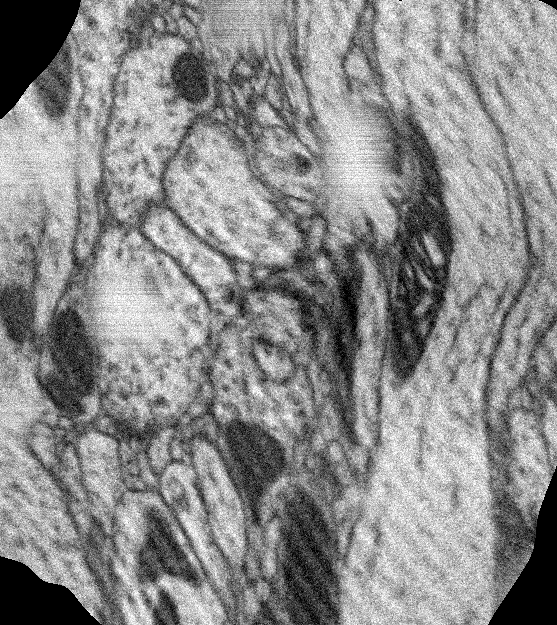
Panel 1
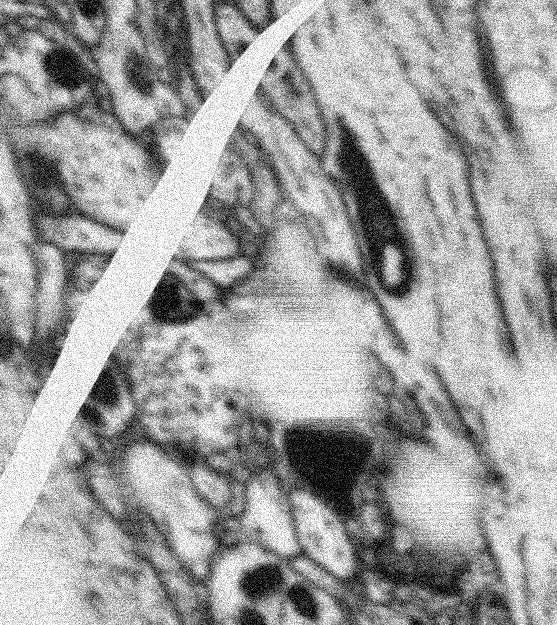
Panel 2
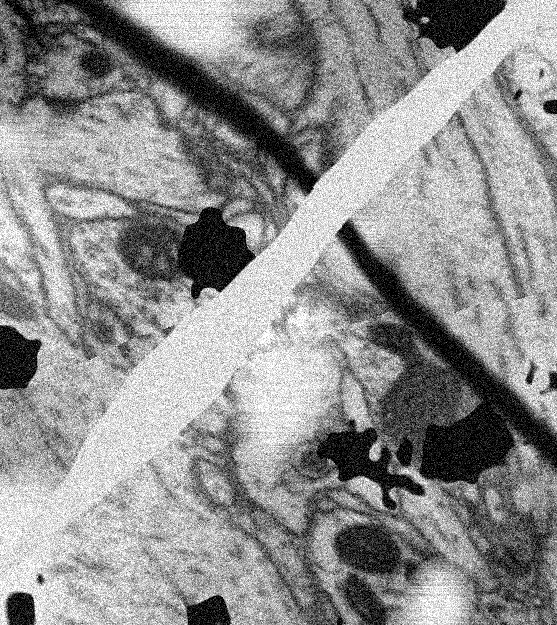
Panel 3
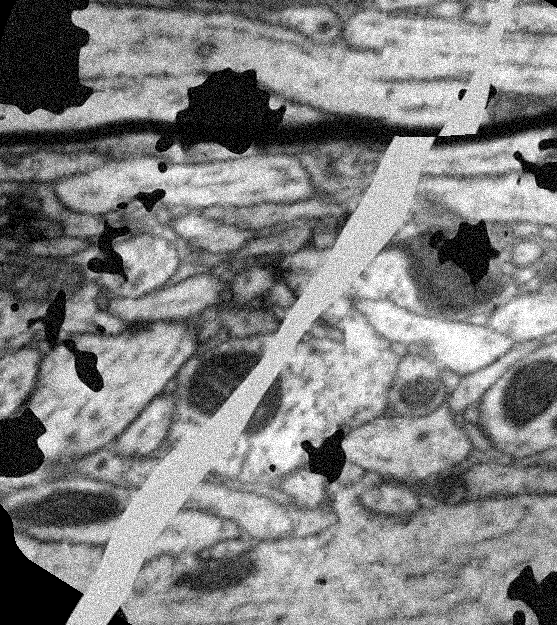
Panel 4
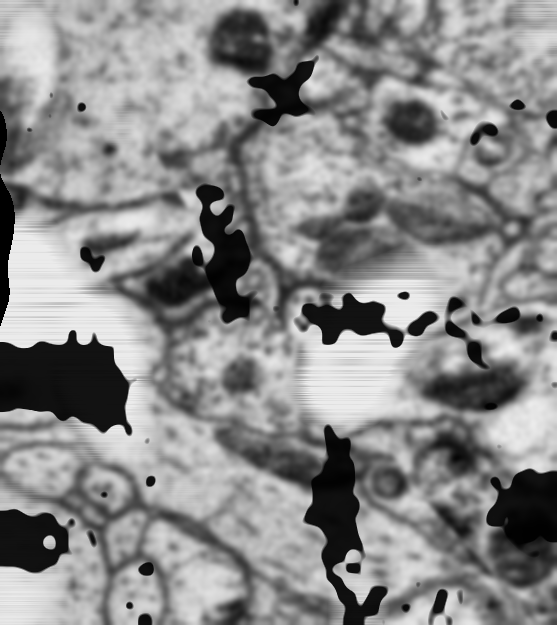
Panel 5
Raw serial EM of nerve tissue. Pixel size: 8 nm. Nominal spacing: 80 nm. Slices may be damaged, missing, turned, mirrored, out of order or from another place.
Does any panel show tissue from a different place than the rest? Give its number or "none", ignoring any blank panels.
5

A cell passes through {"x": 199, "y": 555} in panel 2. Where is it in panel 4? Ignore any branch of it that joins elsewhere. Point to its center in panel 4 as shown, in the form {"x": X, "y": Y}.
{"x": 406, "y": 448}

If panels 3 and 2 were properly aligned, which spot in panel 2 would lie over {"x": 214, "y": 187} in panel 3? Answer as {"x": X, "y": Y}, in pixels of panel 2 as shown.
{"x": 200, "y": 227}

